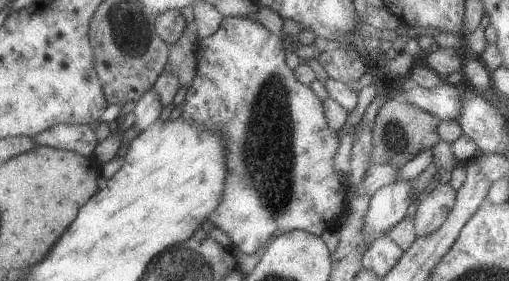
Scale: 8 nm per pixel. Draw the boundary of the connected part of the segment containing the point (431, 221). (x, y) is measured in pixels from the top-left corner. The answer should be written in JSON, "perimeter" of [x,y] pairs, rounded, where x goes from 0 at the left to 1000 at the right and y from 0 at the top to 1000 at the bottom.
{"perimeter":[[[880,651],[853,655],[823,705],[815,762],[819,843],[857,829],[876,786],[898,705],[898,680]]]}

